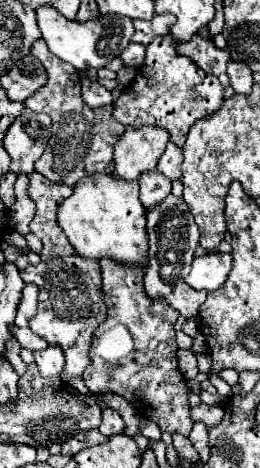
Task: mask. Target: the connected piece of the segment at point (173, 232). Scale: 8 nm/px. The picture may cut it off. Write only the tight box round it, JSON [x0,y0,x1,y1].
[145,195,207,319]

